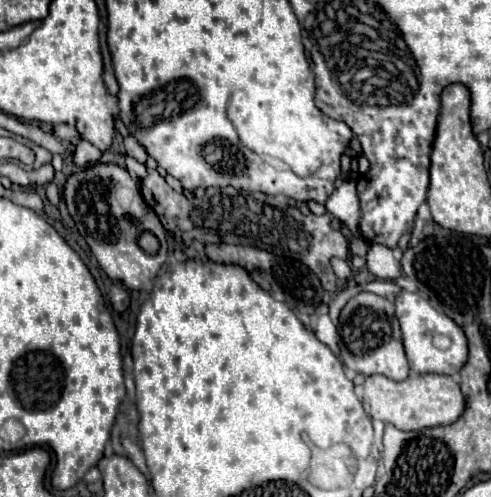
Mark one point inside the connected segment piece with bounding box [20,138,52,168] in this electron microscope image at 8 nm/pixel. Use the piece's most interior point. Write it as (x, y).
(43, 156)

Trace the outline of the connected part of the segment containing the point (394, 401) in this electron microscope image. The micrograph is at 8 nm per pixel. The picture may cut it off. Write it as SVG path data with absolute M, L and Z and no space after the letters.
M374 374L364 382L364 402L370 404L372 418L394 424L400 430L424 430L436 426L448 426L464 412L464 394L452 376L440 374L410 374L402 382L388 380L386 376Z

